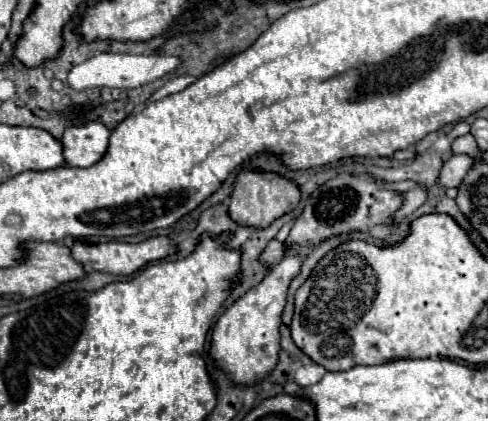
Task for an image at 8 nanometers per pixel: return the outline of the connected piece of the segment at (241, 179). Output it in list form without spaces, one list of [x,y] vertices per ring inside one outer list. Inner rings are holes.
[[[242,170],[236,178],[236,186],[230,196],[228,212],[236,224],[246,224],[250,228],[266,228],[276,218],[294,210],[298,202],[300,202],[300,190],[290,180],[284,180],[278,174],[260,174],[252,170]]]

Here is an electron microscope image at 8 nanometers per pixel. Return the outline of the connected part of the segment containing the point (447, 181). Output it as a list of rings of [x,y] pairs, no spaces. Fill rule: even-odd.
[[[454,154],[442,166],[442,170],[438,174],[438,186],[442,186],[442,188],[456,188],[464,180],[464,176],[468,174],[470,166],[472,166],[472,158],[470,156],[466,156],[466,154],[456,156]]]

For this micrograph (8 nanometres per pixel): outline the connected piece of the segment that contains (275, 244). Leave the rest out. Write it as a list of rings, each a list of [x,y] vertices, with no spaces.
[[[272,240],[272,242],[268,242],[268,246],[262,250],[260,262],[262,262],[264,266],[274,264],[274,262],[278,262],[278,260],[282,258],[282,254],[284,254],[284,244],[278,242],[278,240]]]

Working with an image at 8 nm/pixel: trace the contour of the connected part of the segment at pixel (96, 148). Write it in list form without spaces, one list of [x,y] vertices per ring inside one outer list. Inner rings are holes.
[[[86,122],[84,126],[72,126],[64,132],[64,158],[68,166],[92,166],[108,148],[110,130],[102,122]]]

